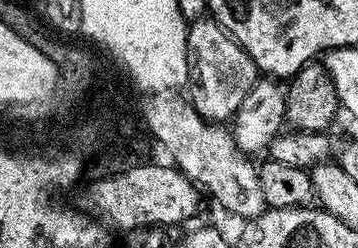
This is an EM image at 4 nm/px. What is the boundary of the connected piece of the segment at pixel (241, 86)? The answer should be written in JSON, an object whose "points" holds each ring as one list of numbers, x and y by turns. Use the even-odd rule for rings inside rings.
{"points":[[191,20,186,30,186,51,192,62,193,81,196,88,188,93,195,111,206,121,226,123,238,112,248,91,260,79,256,63,217,21]]}

